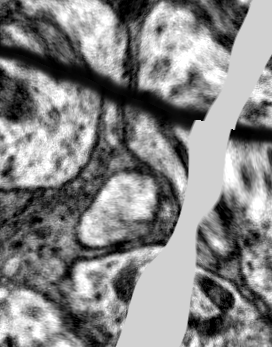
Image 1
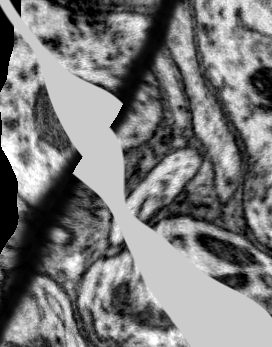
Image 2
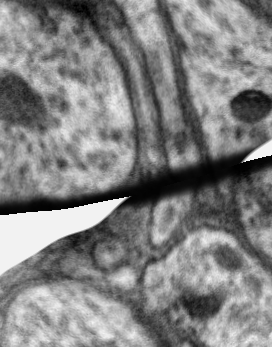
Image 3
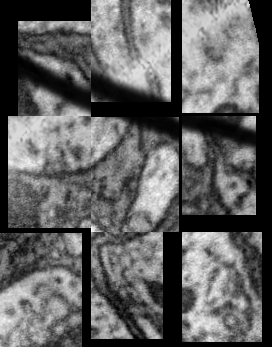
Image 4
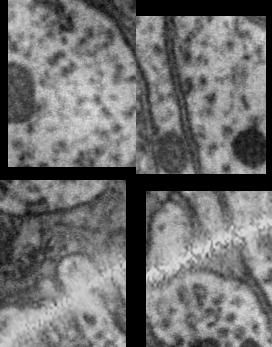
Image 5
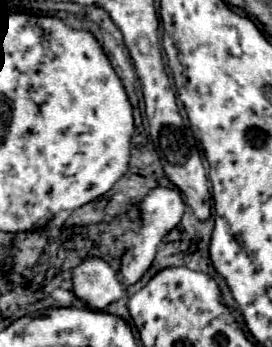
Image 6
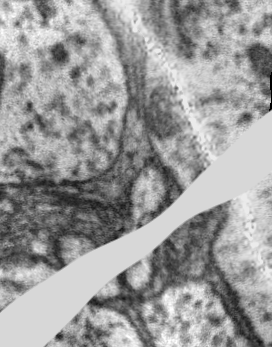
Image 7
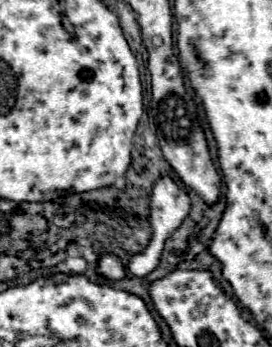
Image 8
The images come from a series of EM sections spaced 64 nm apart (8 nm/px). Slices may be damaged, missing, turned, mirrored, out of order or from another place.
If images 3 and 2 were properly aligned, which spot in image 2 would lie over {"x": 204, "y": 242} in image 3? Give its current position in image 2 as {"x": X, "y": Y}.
{"x": 184, "y": 228}

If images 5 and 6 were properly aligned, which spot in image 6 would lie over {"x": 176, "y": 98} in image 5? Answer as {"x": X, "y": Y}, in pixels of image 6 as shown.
{"x": 171, "y": 94}

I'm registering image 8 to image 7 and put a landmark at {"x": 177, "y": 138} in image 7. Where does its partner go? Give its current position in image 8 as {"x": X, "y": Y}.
{"x": 195, "y": 155}

